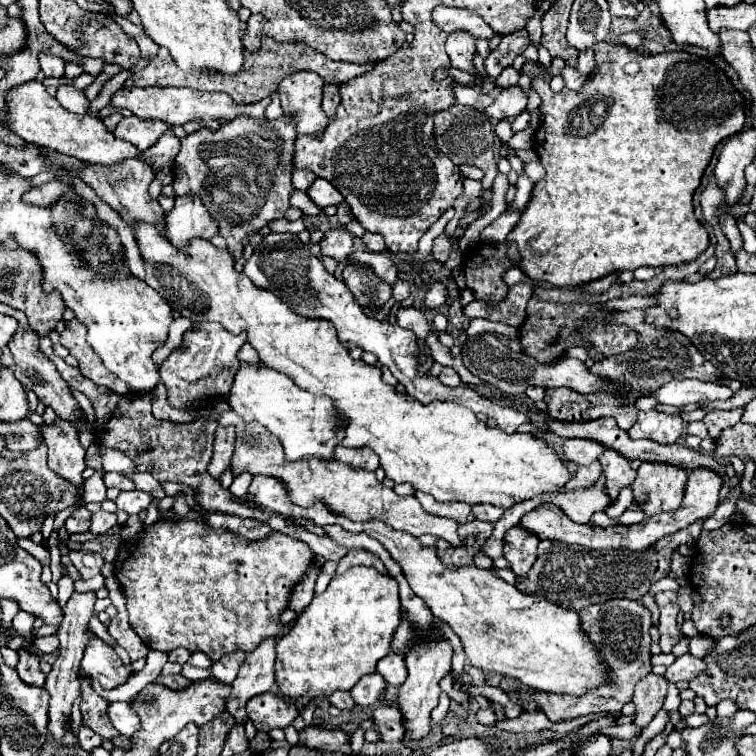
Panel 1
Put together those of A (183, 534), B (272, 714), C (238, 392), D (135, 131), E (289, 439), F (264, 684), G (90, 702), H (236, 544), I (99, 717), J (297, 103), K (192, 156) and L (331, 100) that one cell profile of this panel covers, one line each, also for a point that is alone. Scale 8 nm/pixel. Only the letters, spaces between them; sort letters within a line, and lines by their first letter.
A H
B
C E
D
F
G I
J
K
L

